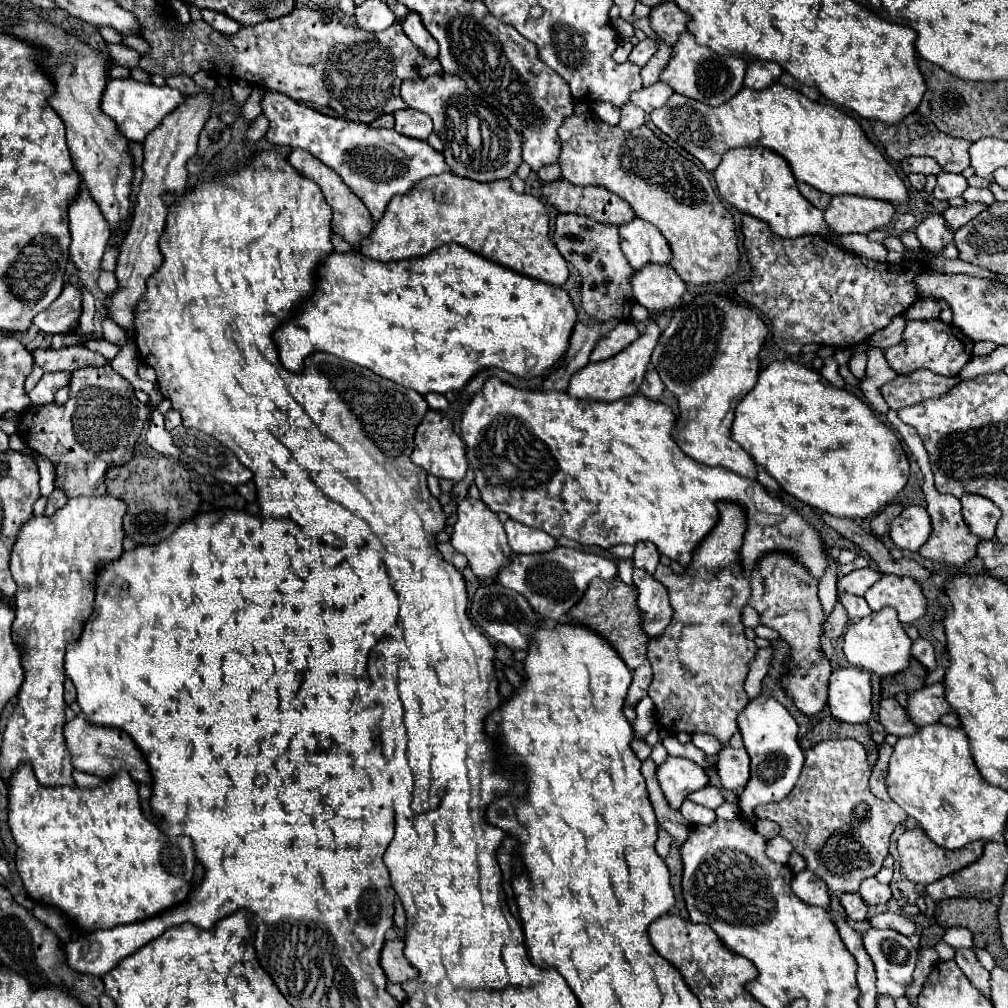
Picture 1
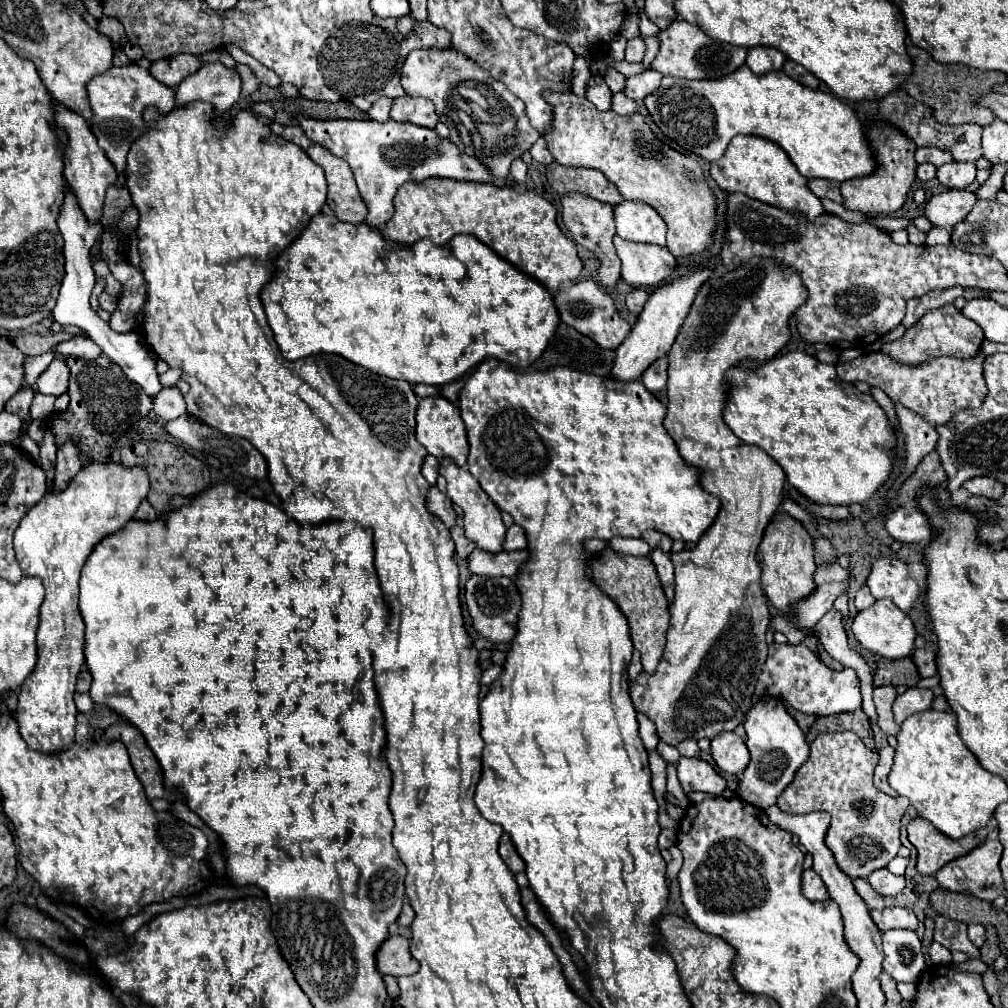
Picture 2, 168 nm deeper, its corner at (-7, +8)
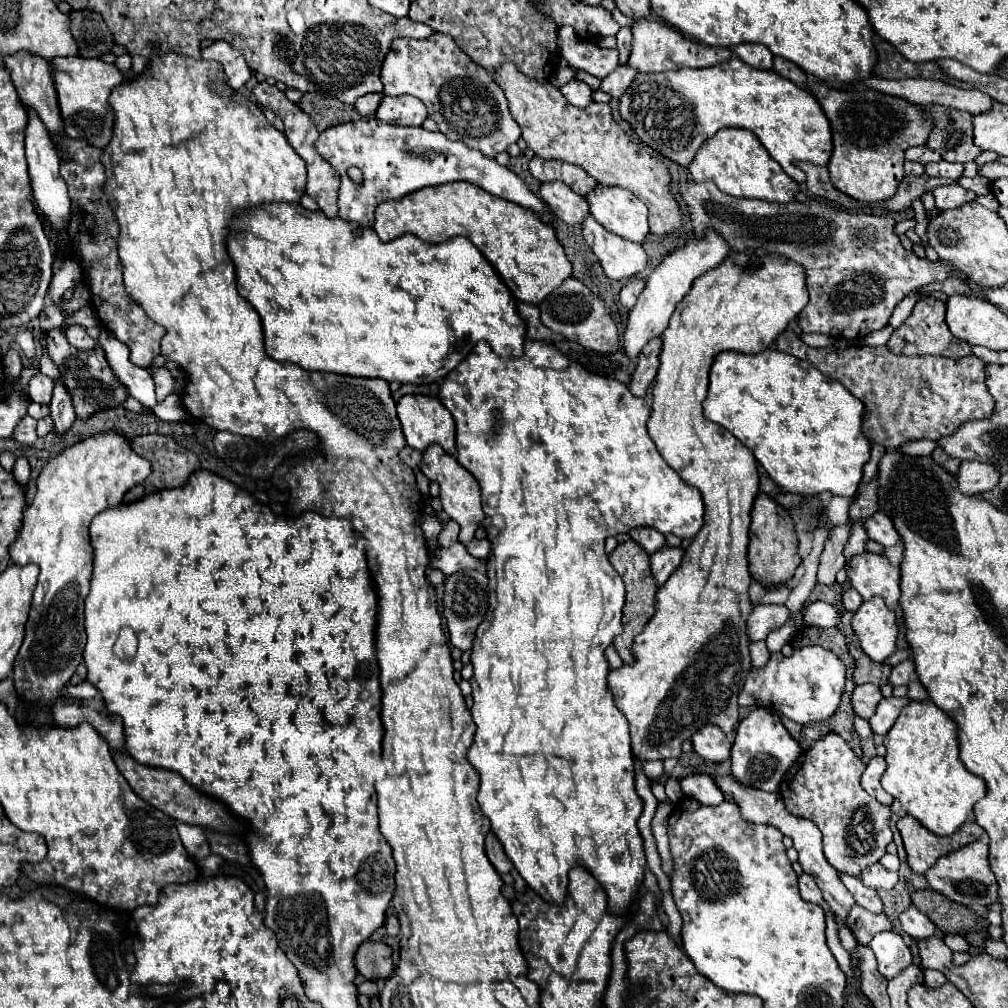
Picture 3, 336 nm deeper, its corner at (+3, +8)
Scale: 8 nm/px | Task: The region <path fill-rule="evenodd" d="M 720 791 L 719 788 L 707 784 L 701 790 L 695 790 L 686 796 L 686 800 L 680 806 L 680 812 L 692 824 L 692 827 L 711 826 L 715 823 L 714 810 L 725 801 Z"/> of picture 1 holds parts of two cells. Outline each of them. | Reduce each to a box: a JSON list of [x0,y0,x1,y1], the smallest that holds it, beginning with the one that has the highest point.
[[686,784,725,811],[680,799,716,827]]

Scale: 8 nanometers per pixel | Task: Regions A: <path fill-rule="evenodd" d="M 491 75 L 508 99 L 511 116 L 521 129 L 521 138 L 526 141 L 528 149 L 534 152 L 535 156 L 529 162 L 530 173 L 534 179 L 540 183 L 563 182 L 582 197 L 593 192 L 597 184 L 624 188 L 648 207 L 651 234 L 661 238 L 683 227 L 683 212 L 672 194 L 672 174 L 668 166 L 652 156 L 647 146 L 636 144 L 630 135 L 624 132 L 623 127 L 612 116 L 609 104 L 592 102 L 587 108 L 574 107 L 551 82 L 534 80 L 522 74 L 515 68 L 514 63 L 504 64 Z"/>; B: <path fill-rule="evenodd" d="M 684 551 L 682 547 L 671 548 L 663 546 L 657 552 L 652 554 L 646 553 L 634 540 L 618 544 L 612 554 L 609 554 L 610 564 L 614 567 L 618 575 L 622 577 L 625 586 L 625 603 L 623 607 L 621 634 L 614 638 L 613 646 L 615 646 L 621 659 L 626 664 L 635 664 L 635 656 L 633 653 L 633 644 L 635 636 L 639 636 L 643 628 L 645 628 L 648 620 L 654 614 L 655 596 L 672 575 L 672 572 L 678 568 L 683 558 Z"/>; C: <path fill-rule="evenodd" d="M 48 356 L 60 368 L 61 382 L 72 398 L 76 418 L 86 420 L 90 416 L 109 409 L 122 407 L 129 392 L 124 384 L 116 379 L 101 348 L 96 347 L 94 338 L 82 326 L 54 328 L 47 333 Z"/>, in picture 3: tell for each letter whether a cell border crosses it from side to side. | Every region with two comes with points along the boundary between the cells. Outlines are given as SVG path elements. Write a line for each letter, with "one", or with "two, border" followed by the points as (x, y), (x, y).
A: two, border (535, 155), (546, 159), (557, 159), (577, 164), (597, 183)
B: two, border (649, 554), (649, 570), (658, 588)
C: two, border (64, 328), (65, 338), (78, 349), (84, 350), (95, 347)

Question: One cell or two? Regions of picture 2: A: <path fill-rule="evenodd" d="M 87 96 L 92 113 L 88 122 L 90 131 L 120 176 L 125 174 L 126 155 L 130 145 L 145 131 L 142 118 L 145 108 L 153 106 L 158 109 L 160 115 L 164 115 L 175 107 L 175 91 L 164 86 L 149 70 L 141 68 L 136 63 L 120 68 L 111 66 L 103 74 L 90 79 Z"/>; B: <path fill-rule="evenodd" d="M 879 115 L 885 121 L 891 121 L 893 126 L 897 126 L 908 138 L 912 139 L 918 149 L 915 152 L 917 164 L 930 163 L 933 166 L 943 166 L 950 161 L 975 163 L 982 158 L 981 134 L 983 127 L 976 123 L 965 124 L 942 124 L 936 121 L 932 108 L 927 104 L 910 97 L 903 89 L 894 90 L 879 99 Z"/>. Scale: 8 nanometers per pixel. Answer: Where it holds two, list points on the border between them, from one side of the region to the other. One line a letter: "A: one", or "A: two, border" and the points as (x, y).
A: one
B: two, border (919, 147), (932, 146), (945, 149), (953, 160)

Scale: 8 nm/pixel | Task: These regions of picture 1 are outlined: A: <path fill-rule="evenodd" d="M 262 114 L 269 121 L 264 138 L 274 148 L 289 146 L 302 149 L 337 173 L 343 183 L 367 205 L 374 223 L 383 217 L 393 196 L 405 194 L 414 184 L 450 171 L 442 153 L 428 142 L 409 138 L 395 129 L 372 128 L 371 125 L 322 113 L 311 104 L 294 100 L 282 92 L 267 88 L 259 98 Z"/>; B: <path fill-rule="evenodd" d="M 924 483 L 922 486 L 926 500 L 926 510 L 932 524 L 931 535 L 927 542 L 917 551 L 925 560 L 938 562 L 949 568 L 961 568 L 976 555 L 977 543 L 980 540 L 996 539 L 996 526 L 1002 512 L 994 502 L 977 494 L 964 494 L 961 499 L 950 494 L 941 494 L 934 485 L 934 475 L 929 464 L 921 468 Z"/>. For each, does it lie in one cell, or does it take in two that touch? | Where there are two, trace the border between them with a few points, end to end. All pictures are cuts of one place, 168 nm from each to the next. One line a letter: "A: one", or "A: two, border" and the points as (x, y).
A: one
B: two, border (960, 499), (960, 512), (966, 526), (980, 539)

